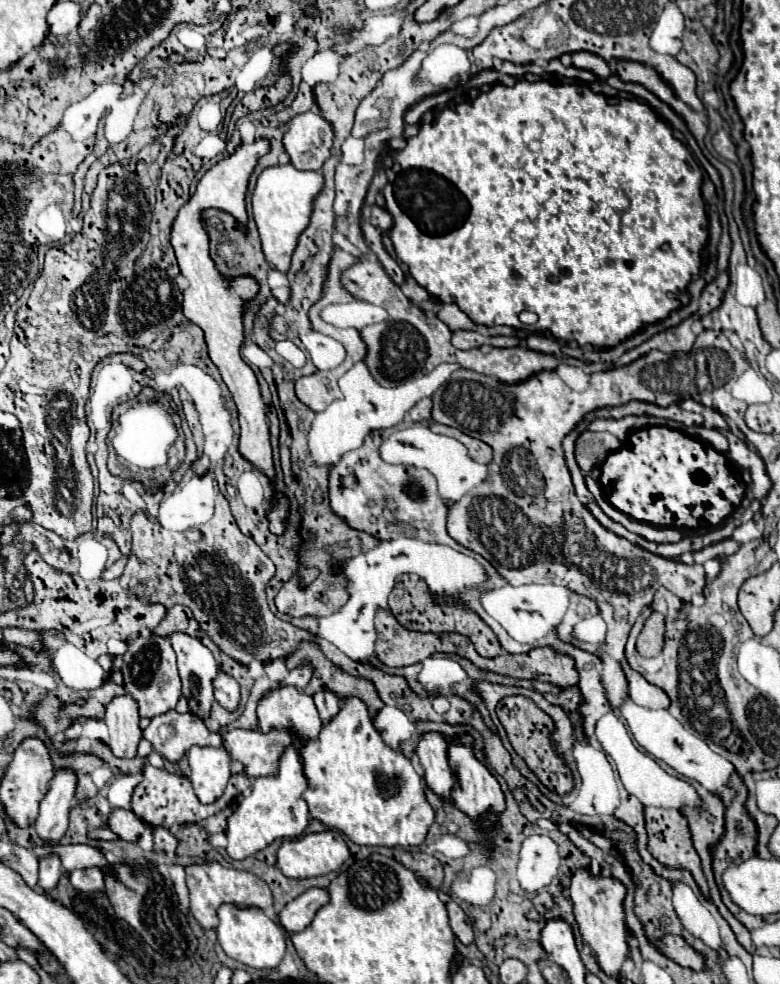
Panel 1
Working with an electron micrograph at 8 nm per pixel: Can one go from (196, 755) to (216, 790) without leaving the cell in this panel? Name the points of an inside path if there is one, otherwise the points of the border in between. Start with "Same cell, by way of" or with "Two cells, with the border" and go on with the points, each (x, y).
Same cell, by way of (213, 772)

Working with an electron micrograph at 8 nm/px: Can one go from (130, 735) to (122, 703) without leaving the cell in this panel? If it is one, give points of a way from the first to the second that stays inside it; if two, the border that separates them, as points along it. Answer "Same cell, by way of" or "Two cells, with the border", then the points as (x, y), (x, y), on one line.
Same cell, by way of (121, 720)

